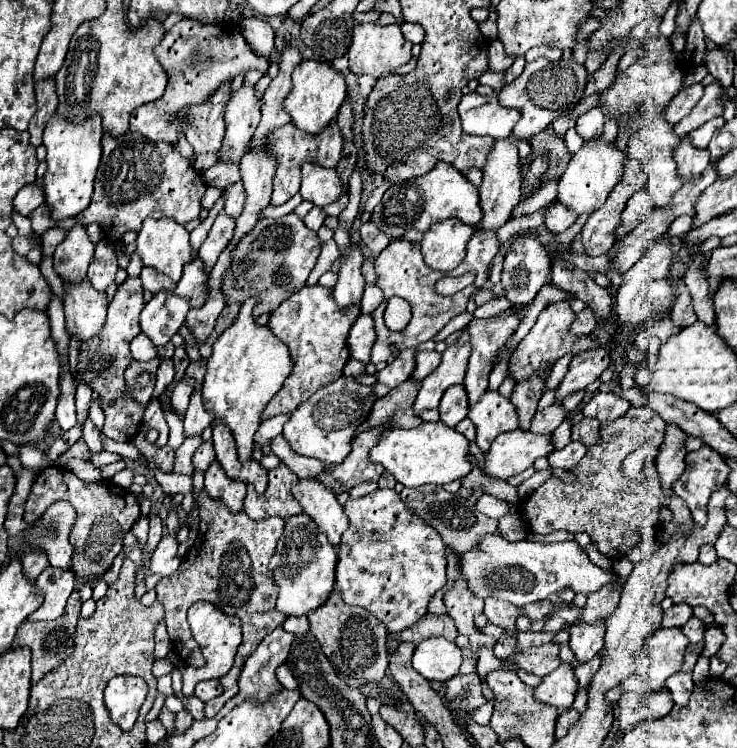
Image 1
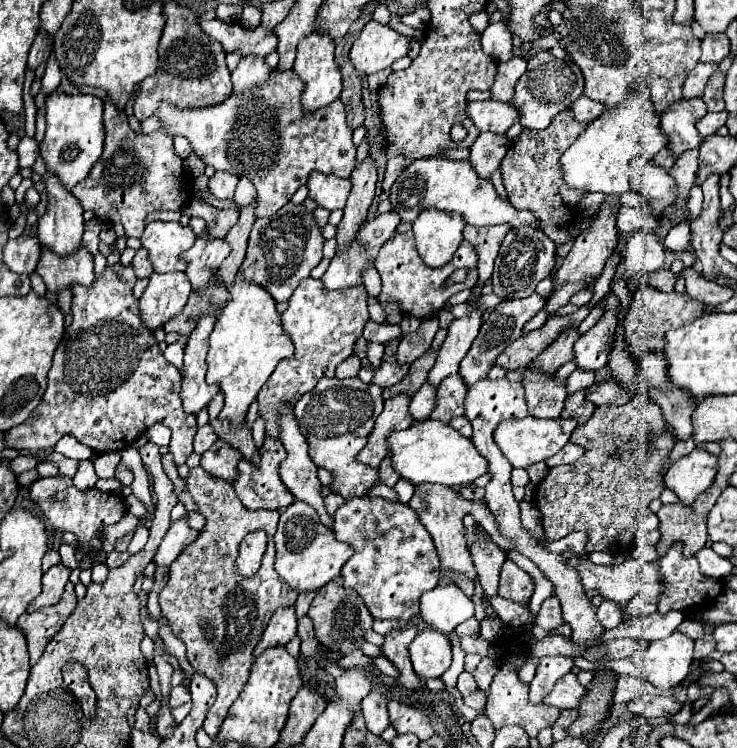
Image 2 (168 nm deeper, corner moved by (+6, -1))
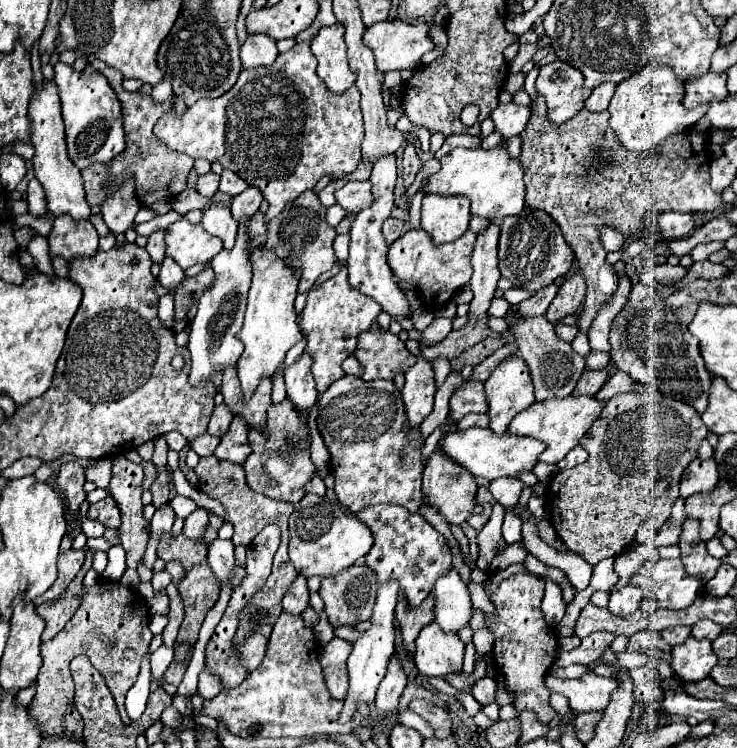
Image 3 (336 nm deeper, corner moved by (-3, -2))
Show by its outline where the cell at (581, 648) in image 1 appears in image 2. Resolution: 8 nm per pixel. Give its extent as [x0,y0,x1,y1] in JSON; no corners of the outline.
[597,600,623,628]

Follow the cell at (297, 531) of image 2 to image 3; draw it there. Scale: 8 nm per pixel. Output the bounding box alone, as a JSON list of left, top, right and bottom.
[290,495,372,577]

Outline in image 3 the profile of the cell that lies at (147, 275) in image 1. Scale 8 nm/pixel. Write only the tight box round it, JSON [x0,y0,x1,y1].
[146,231,166,263]

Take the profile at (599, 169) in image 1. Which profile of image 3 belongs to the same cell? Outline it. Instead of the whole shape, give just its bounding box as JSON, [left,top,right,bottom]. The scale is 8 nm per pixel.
[608,63,708,155]

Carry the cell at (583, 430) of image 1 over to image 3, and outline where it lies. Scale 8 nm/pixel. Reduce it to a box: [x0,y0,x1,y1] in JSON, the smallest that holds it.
[572,369,608,397]

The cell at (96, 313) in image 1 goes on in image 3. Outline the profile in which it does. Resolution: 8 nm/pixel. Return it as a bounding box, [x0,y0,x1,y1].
[48,215,98,261]

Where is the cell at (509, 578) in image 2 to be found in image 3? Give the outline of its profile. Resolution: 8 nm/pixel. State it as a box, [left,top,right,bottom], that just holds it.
[486,573,556,723]

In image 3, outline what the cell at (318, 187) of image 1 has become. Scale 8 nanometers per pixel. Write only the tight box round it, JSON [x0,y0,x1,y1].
[336,181,372,213]

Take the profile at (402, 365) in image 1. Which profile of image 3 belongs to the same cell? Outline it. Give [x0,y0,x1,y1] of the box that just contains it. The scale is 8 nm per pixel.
[420,317,452,347]

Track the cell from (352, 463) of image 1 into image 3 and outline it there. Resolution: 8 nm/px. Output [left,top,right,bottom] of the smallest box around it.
[402,357,434,431]

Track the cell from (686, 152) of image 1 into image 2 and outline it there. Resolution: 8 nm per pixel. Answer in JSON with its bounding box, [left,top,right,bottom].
[661,96,707,158]

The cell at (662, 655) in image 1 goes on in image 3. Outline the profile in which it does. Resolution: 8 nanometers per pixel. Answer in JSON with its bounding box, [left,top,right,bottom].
[670,637,718,683]

